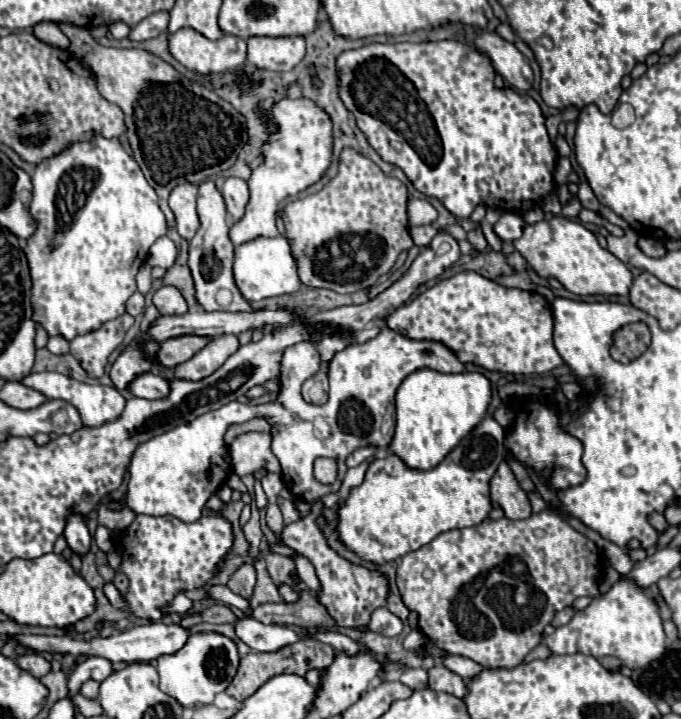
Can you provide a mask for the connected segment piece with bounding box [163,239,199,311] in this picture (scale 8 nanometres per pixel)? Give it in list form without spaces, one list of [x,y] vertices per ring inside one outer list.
[[[181,241],[179,247],[179,255],[173,263],[171,269],[167,269],[165,277],[163,277],[163,285],[173,285],[181,291],[181,295],[185,297],[189,311],[197,311],[199,305],[195,303],[195,289],[193,289],[193,279],[191,279],[191,271],[187,267],[187,241]]]

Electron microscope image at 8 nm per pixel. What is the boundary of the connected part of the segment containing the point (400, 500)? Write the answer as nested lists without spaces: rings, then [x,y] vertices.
[[[485,417],[453,449],[453,453],[449,453],[445,461],[441,461],[441,465],[429,471],[409,469],[395,455],[389,455],[385,459],[375,459],[365,473],[365,481],[359,487],[353,487],[349,495],[343,499],[343,503],[339,505],[339,511],[337,511],[339,541],[363,561],[385,565],[389,561],[401,559],[411,551],[417,551],[419,547],[427,545],[429,541],[433,541],[437,535],[445,531],[479,525],[491,511],[489,479],[497,471],[497,465],[503,461],[503,439],[505,439],[503,427],[493,417]]]

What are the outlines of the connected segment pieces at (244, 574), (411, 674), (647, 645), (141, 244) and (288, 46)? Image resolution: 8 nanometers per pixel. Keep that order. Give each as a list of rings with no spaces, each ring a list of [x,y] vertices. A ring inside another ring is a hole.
[[[245,563],[241,569],[237,569],[229,579],[229,589],[245,599],[251,599],[255,589],[255,567]]]
[[[405,669],[399,681],[411,689],[423,689],[427,685],[427,671],[425,669]]]
[[[623,575],[607,593],[593,597],[583,611],[577,611],[567,625],[557,627],[557,631],[545,639],[545,645],[551,653],[559,655],[583,653],[597,659],[613,655],[629,669],[641,669],[663,655],[665,631],[657,601],[645,587],[639,587],[631,577]]]
[[[97,137],[91,143],[77,143],[77,145],[69,147],[65,153],[61,153],[61,155],[57,155],[53,159],[47,159],[41,165],[37,165],[35,173],[31,175],[31,183],[33,183],[33,199],[31,199],[31,205],[29,205],[29,213],[31,213],[33,221],[37,223],[37,227],[35,227],[35,233],[25,241],[23,251],[25,251],[27,261],[29,261],[29,271],[31,271],[31,281],[33,281],[33,287],[31,287],[33,321],[37,325],[41,325],[47,331],[49,337],[61,335],[63,339],[73,341],[77,335],[85,335],[85,333],[91,333],[93,329],[101,329],[101,325],[105,321],[117,319],[117,317],[121,317],[125,313],[127,299],[137,291],[135,275],[137,275],[141,263],[145,263],[145,259],[149,255],[149,247],[161,235],[167,233],[167,221],[165,221],[163,211],[159,209],[159,197],[157,197],[155,189],[147,183],[145,175],[141,173],[141,167],[135,163],[133,157],[129,157],[129,153],[123,149],[123,145],[117,139]]]
[[[251,37],[247,61],[259,69],[291,71],[305,57],[303,37]]]

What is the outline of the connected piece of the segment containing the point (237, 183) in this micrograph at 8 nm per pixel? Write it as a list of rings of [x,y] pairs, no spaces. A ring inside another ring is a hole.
[[[227,177],[225,183],[223,183],[221,193],[223,193],[225,205],[227,205],[227,211],[231,213],[231,217],[241,219],[243,211],[245,211],[245,205],[249,201],[247,181],[243,181],[239,177]]]

